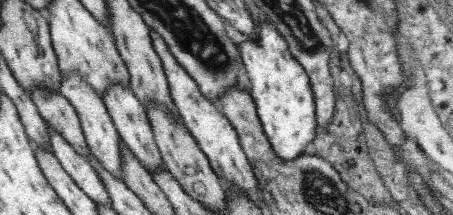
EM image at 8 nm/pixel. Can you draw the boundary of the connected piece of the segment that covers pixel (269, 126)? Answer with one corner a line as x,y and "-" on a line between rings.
259,23
257,41
239,43
238,55
251,84
250,96
255,102
258,120
274,155
283,161
299,157
304,153
305,145
312,141
317,127
314,97
304,69
289,53
277,30
265,23

